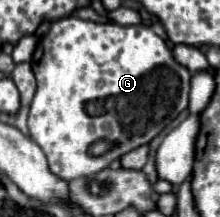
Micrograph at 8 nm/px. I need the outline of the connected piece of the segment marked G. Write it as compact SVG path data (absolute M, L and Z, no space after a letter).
M64 17L64 19L54 21L50 31L40 37L34 57L32 57L32 71L36 75L38 89L36 89L36 95L30 105L30 117L28 117L30 137L40 145L40 149L48 157L50 171L54 175L58 175L60 179L68 179L68 181L76 179L76 177L84 177L84 175L94 175L94 173L106 169L112 161L130 153L132 149L150 143L168 123L172 123L188 107L188 93L190 93L190 79L192 79L192 73L174 59L174 53L166 45L166 41L162 37L158 37L148 25L118 25L114 21L94 23L94 21L78 19L78 17Z

